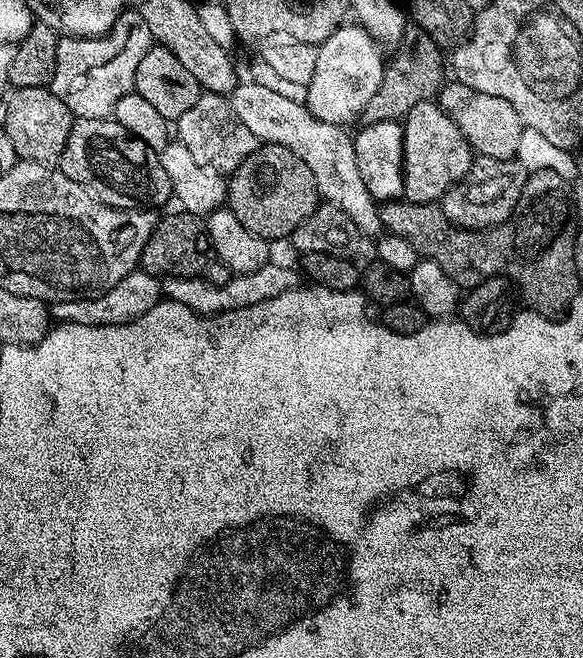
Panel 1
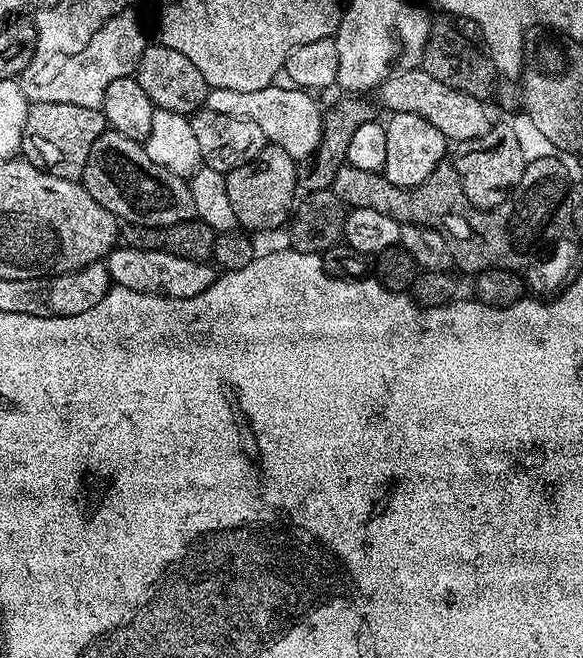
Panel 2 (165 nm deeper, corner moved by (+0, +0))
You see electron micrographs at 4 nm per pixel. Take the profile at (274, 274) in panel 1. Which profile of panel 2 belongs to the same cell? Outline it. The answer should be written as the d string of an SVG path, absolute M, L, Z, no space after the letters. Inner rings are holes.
M127 246L113 248L106 257L106 267L115 287L170 298L192 298L209 288L218 275L217 269L203 260L182 258L166 250L138 250Z

